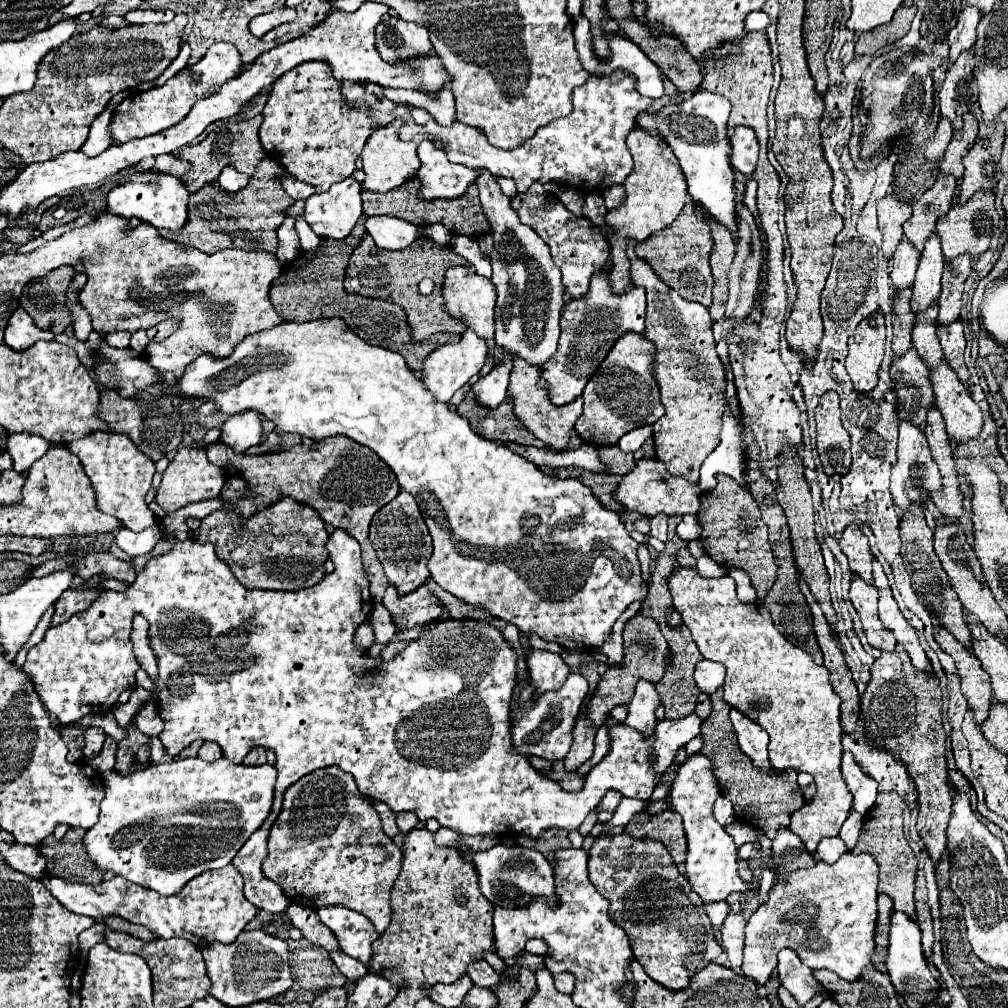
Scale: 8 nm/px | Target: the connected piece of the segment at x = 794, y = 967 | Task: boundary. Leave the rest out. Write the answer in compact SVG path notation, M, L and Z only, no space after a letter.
M792 948L778 952L778 976L782 986L794 996L800 1006L818 994L826 994L826 988L816 980L814 970L804 966Z

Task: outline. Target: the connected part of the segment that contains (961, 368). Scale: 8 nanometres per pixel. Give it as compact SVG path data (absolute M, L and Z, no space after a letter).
M954 322L946 328L938 328L938 338L940 338L942 350L944 350L944 360L958 374L960 382L966 388L970 388L970 374L968 374L968 368L964 364L966 340L964 340L964 332L962 332L962 324Z

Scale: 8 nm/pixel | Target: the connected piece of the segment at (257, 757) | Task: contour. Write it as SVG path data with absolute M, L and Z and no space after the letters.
M254 746L244 758L246 766L258 766L258 764L264 764L264 762L266 762L266 754L264 754L262 746Z

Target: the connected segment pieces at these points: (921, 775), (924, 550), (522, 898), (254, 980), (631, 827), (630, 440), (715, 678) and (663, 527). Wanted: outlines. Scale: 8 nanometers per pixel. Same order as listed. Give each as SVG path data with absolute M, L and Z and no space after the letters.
M904 650L882 652L870 668L872 678L862 696L862 714L870 740L882 744L882 748L894 752L898 760L908 766L908 772L918 788L918 832L922 842L934 860L940 860L946 848L946 826L952 812L952 794L948 786L946 768L946 734L942 728L942 690L934 672L922 672L914 668L910 656Z
M918 508L914 512L910 512L910 516L902 516L900 518L900 536L902 536L902 558L904 564L910 572L914 590L918 594L918 602L926 608L928 614L932 614L942 628L946 628L958 642L962 642L966 648L972 650L972 640L970 640L970 628L964 620L964 608L956 596L956 592L952 590L952 584L948 582L946 572L940 566L940 560L934 554L934 546L932 546L932 530L926 524L924 512Z
M462 844L456 846L460 852L466 854L470 862L478 868L480 874L480 890L494 906L504 906L504 908L526 908L534 900L546 900L550 908L558 906L558 896L554 892L554 870L548 868L548 862L544 856L536 850L528 848L502 848L500 844L486 850L486 852L470 852Z
M264 930L240 932L236 942L220 944L214 942L202 950L208 976L212 980L210 994L226 1006L246 1006L262 1000L272 1000L284 994L292 986L290 976L290 950L288 944Z
M664 810L660 814L638 812L624 826L624 832L638 840L650 838L650 840L662 842L666 846L666 850L670 852L670 856L674 858L674 864L682 868L682 864L686 860L688 844L686 844L684 832L682 832L682 818L676 812L672 812L672 810Z
M646 424L642 428L636 428L634 432L628 432L620 442L618 448L622 452L636 452L648 438L652 436L652 424Z
M702 660L696 664L694 680L704 694L714 694L724 684L724 674L726 674L726 668L720 662Z
M659 513L656 516L651 518L650 521L651 530L650 535L656 536L658 540L667 540L667 532L668 532L668 516L664 513Z

